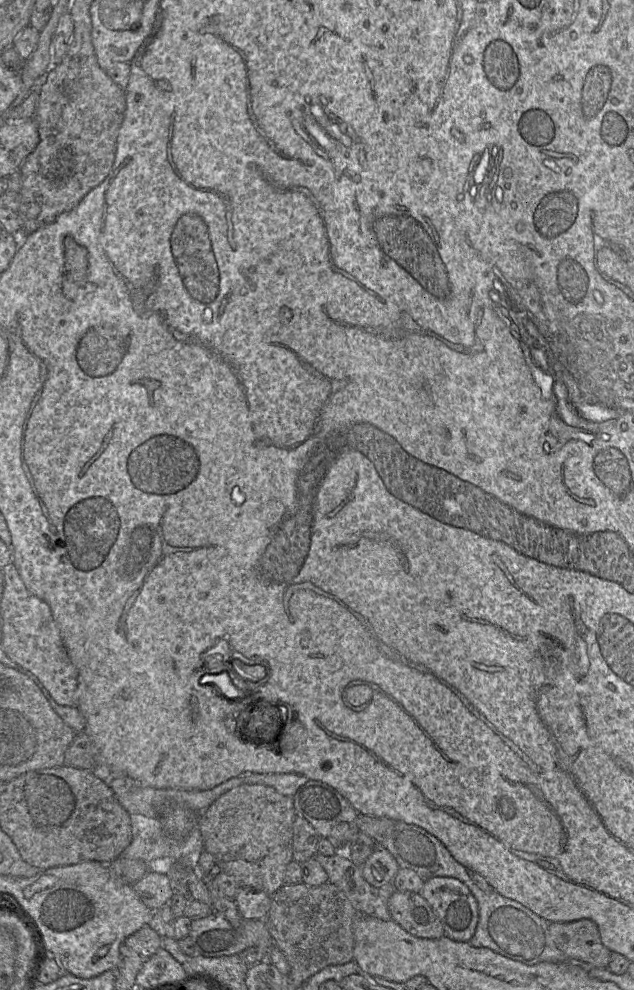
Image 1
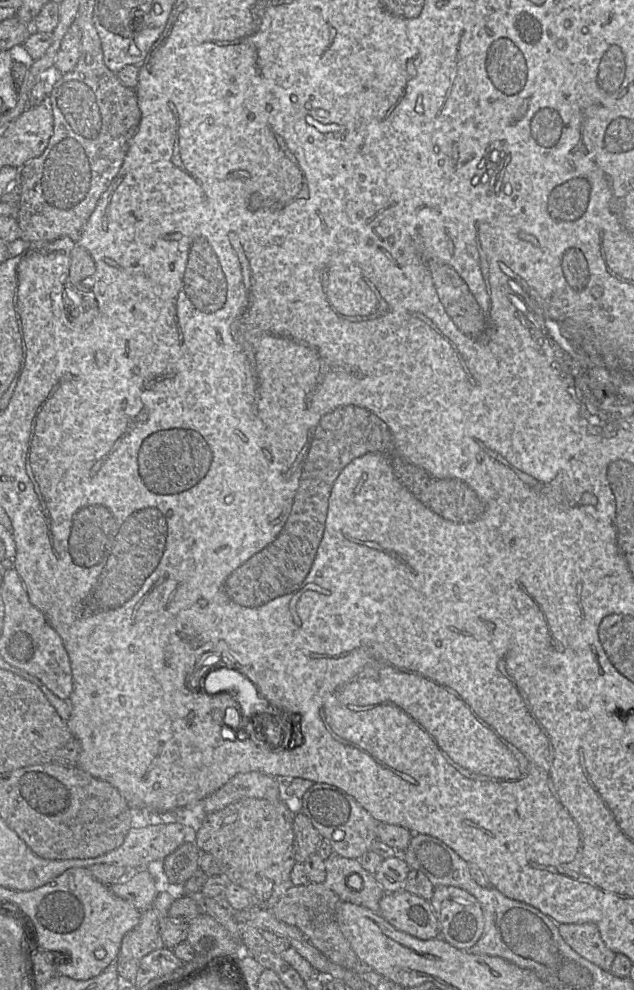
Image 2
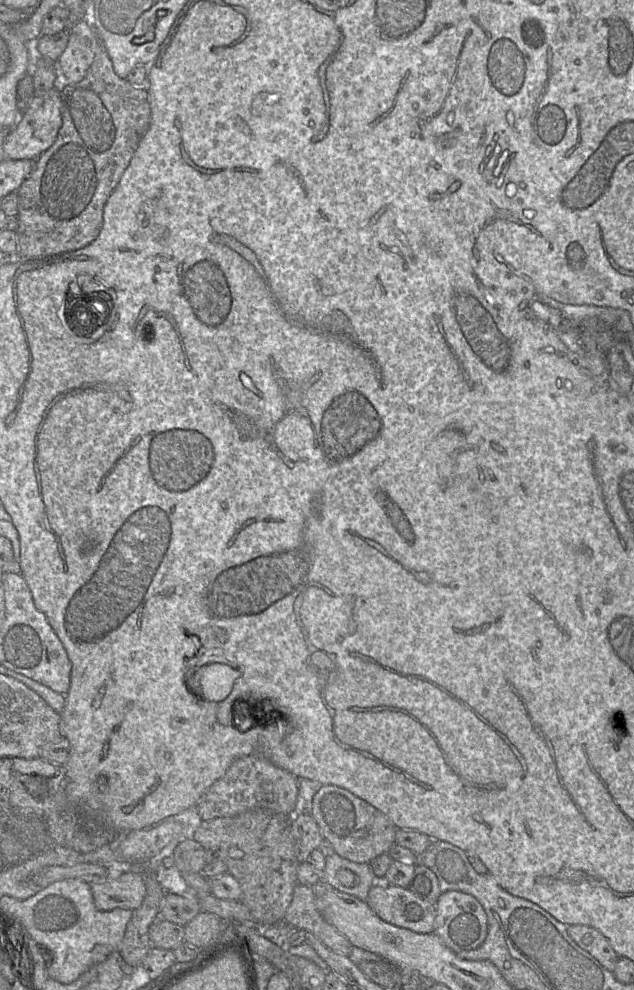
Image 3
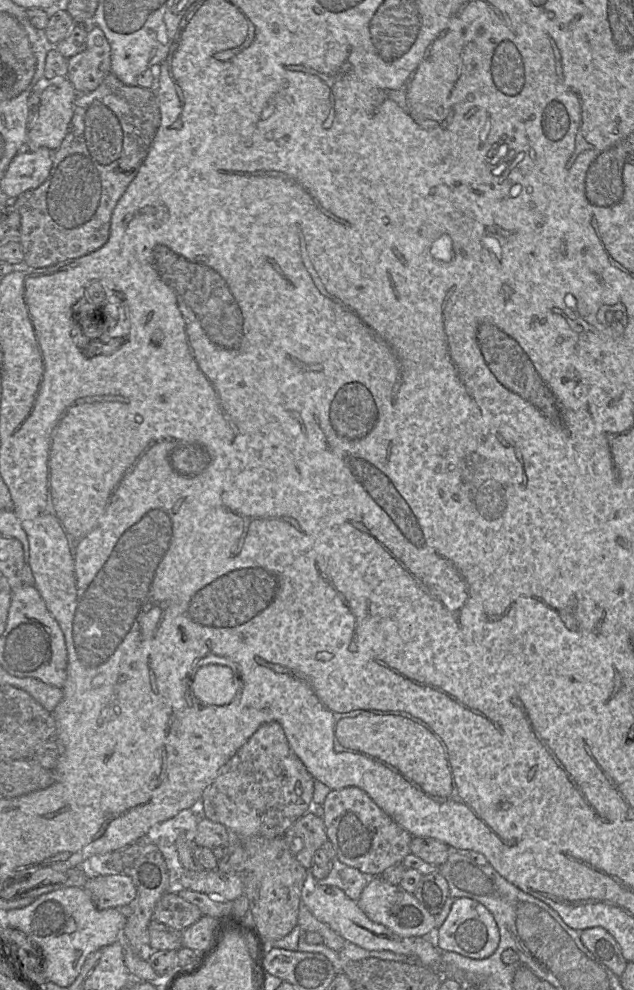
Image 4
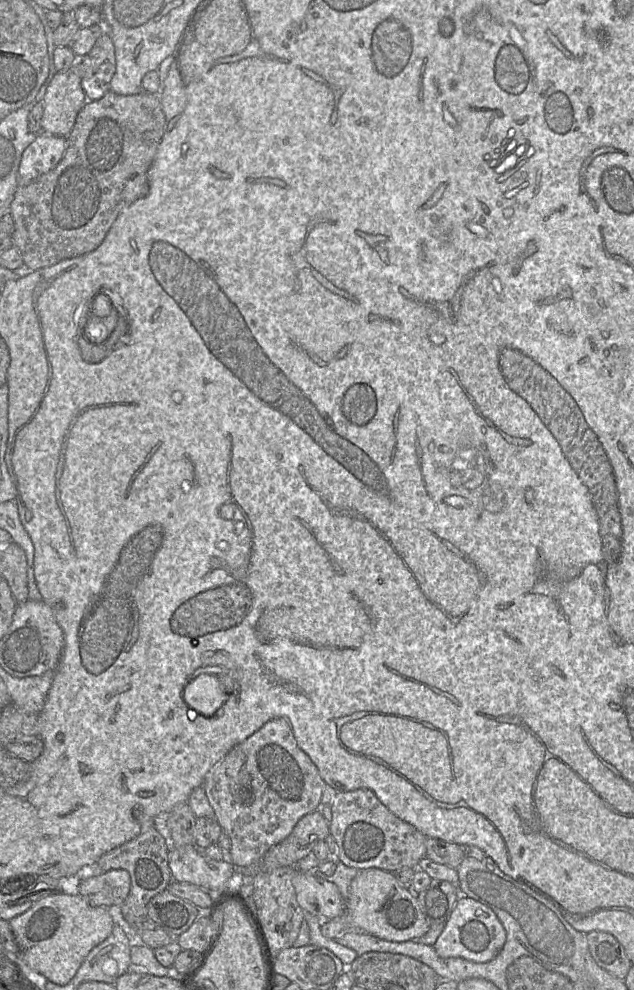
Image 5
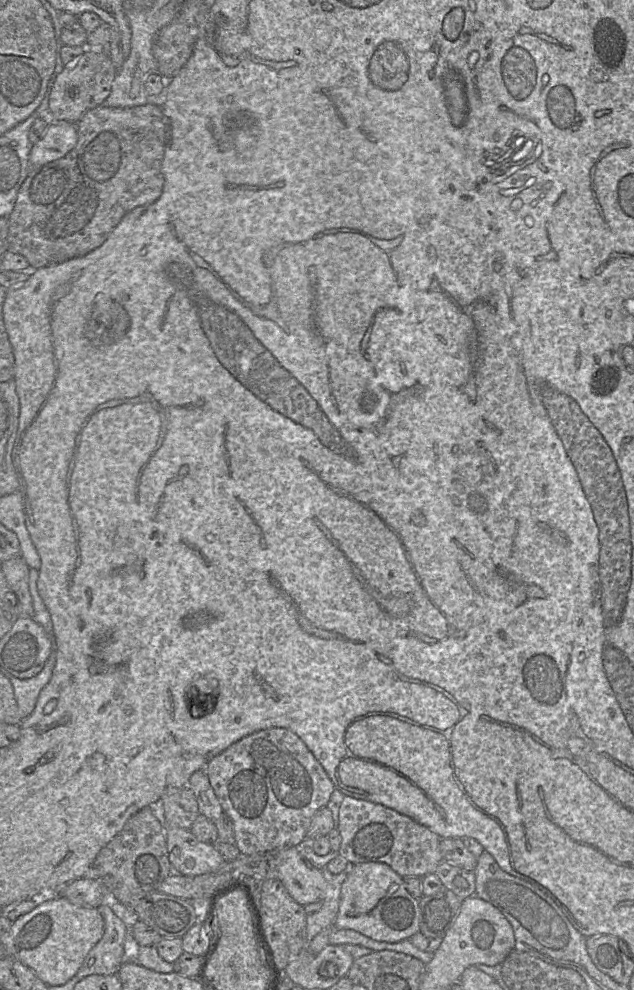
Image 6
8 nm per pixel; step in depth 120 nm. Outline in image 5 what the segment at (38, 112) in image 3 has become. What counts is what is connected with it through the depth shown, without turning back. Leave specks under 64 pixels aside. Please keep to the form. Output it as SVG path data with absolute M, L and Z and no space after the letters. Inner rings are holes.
M76 62L68 69L57 72L48 85L42 102L44 112L41 133L67 137L87 101Z

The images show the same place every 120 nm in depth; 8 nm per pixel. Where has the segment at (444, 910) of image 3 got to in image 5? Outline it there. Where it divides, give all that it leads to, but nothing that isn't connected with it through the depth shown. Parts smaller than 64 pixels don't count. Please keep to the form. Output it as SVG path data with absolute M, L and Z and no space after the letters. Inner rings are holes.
M460 896L433 946L442 958L459 957L474 962L487 962L499 953L505 940L505 928L493 910L468 896Z

